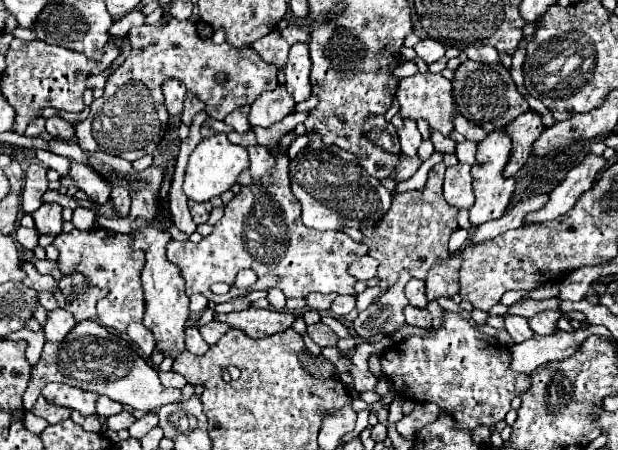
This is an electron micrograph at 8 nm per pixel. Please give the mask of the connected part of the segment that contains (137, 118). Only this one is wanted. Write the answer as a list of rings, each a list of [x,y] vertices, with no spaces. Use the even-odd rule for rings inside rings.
[[[170,19],[168,25],[134,27],[134,31],[130,31],[130,45],[132,51],[128,59],[108,77],[104,95],[90,105],[86,121],[76,125],[78,145],[84,151],[102,151],[126,161],[152,153],[166,133],[168,111],[160,89],[166,79],[182,81],[188,91],[206,103],[206,111],[214,119],[224,119],[230,111],[252,105],[258,95],[278,85],[276,67],[264,63],[252,47],[234,49],[228,43],[214,45],[212,39],[198,37],[196,25],[190,21]],[[220,71],[228,75],[224,85],[216,81],[216,73]]]

